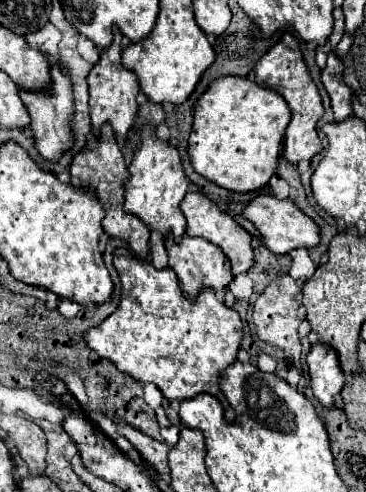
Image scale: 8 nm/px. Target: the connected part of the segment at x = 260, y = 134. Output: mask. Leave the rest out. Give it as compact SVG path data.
M229 75L215 79L195 105L193 131L189 135L191 165L199 175L203 175L205 179L213 181L215 185L227 191L235 191L235 193L259 191L269 185L269 179L277 171L277 161L283 149L283 137L289 121L291 121L291 111L285 99L277 91L261 87L245 77Z

